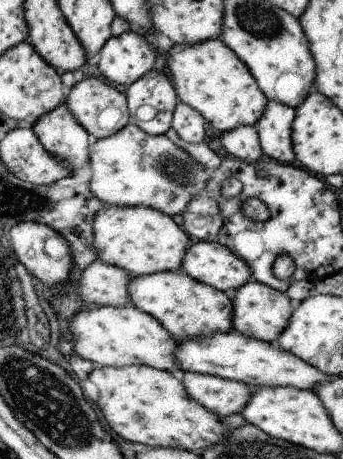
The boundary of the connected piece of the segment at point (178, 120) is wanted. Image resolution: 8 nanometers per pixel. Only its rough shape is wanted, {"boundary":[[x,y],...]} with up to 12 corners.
{"boundary":[[179,101],[171,127],[185,142],[202,142],[206,122]]}

